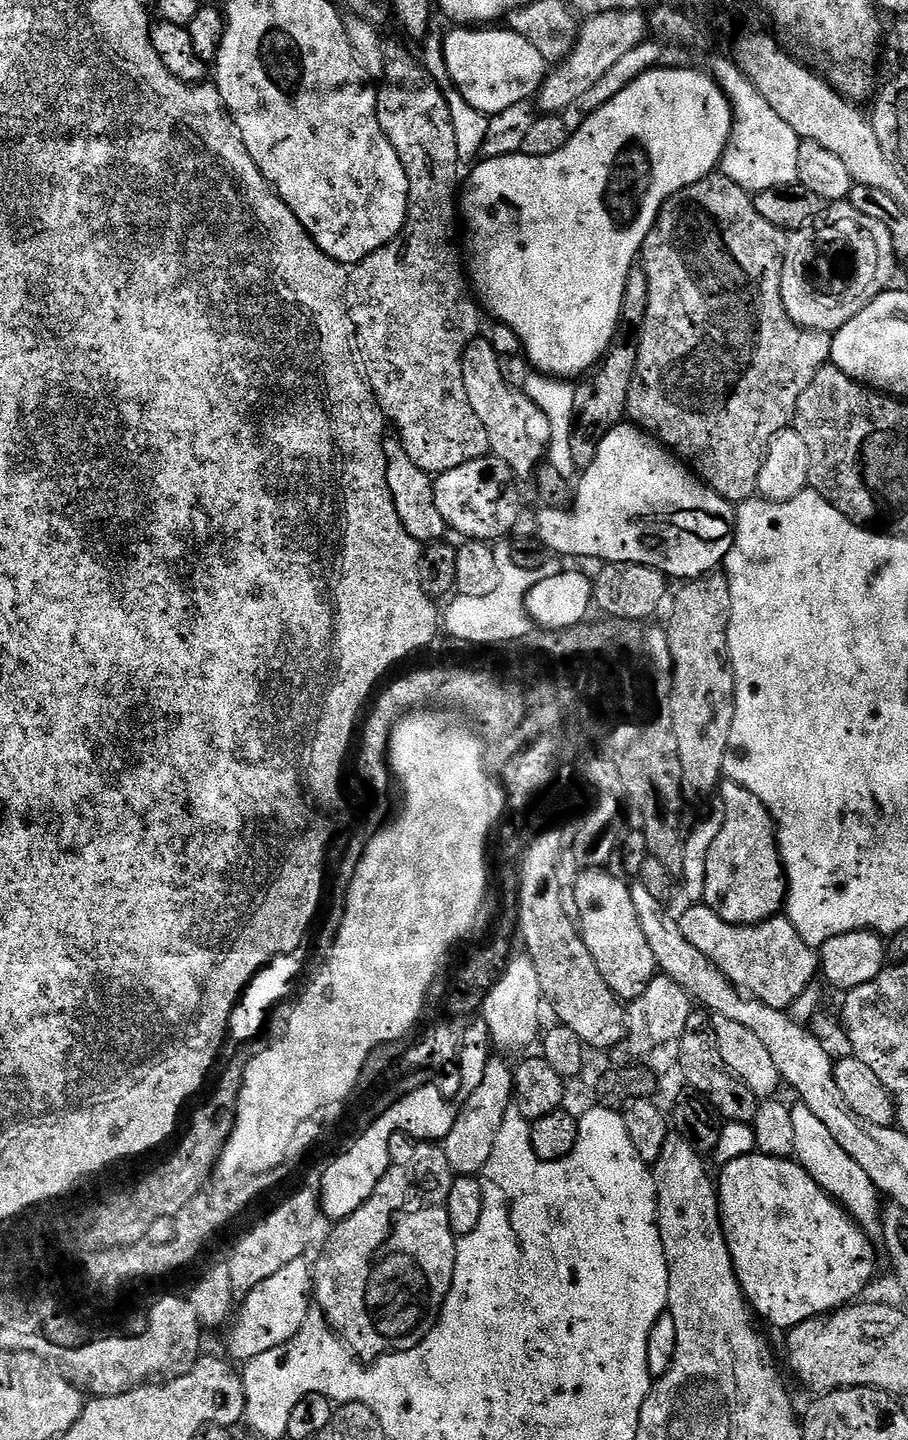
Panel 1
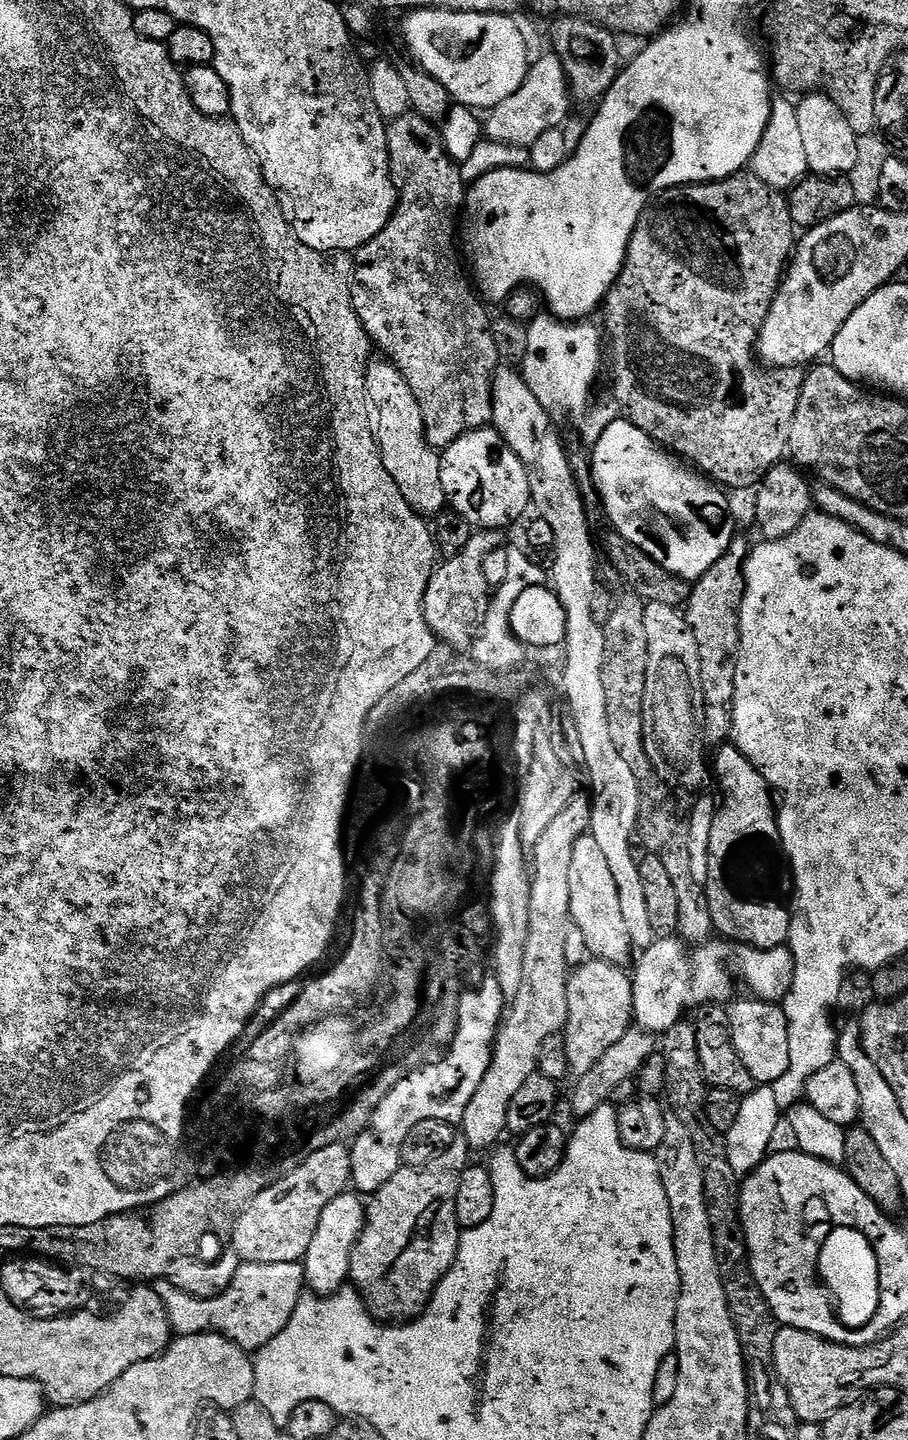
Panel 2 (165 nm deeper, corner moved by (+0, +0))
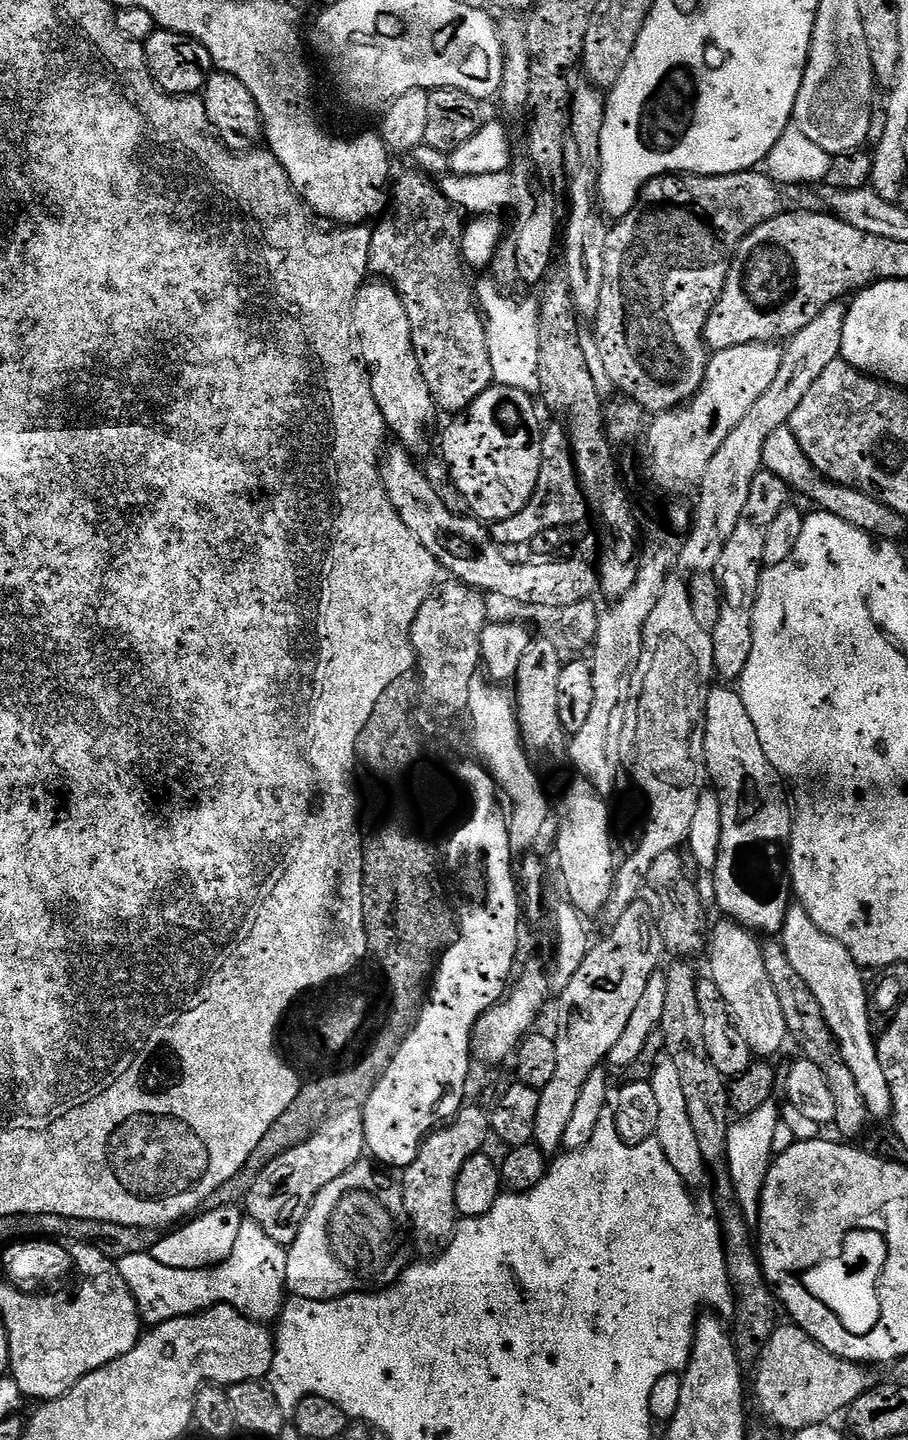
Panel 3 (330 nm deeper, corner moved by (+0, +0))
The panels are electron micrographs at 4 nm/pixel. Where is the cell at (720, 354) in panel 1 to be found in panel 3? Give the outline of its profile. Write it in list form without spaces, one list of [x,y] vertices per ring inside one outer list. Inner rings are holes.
[[[749,170],[747,172],[735,172],[725,176],[694,176],[691,174],[669,174],[660,176],[657,180],[651,180],[636,197],[635,206],[627,214],[619,217],[609,227],[606,238],[606,254],[604,255],[604,269],[602,270],[602,296],[598,298],[598,310],[594,317],[596,330],[594,337],[598,344],[598,351],[602,356],[603,365],[606,366],[606,374],[612,383],[613,389],[621,397],[635,402],[638,407],[643,408],[645,413],[659,414],[668,412],[672,408],[689,403],[692,397],[702,386],[706,378],[710,349],[704,343],[704,327],[708,321],[712,307],[724,289],[724,283],[728,277],[728,271],[732,265],[732,255],[736,253],[736,247],[740,240],[750,234],[750,230],[757,228],[762,222],[774,218],[781,211],[780,204],[781,189],[763,171]]]

